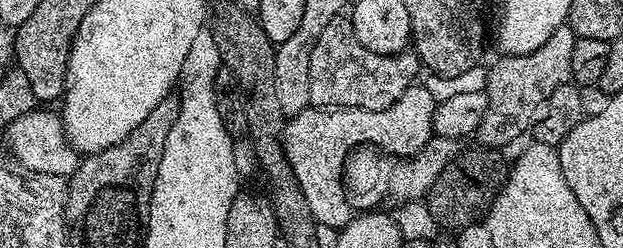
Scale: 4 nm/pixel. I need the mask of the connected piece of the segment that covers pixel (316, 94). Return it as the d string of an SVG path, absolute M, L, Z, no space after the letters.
M338 17L327 25L323 45L314 47L309 66L309 102L315 107L358 107L359 109L387 109L403 97L408 87L418 82L419 60L412 50L400 51L397 55L371 53L359 45L355 37L353 20Z

